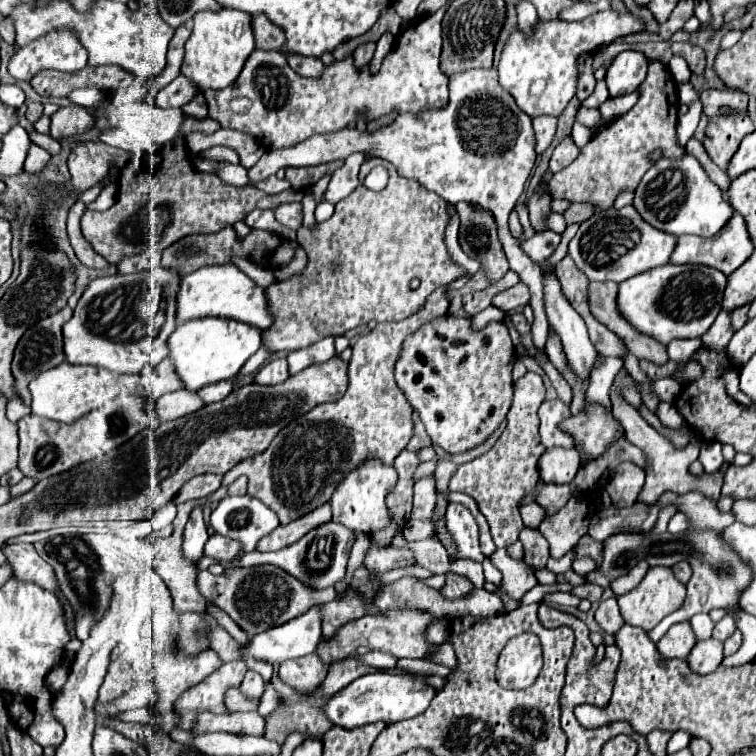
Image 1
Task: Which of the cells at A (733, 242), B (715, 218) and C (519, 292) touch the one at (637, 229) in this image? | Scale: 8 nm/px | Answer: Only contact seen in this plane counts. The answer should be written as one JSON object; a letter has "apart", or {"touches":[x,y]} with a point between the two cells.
{"A":{"touches":[653,267]},"B":{"touches":[650,223]},"C":"apart"}

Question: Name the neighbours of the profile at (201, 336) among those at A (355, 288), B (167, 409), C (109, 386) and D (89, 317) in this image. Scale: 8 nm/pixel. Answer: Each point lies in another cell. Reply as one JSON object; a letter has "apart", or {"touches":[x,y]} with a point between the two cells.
{"A":{"touches":[261,338]},"B":{"touches":[190,389]},"C":"apart","D":{"touches":[167,343]}}

